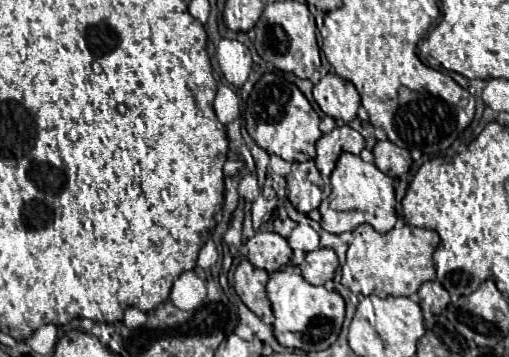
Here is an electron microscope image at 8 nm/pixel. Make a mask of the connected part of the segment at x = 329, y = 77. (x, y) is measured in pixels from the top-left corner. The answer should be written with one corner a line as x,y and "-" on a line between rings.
333,72
325,74
319,84
315,84
313,98
327,116
343,122
351,122
357,116
357,108
361,104
355,86

